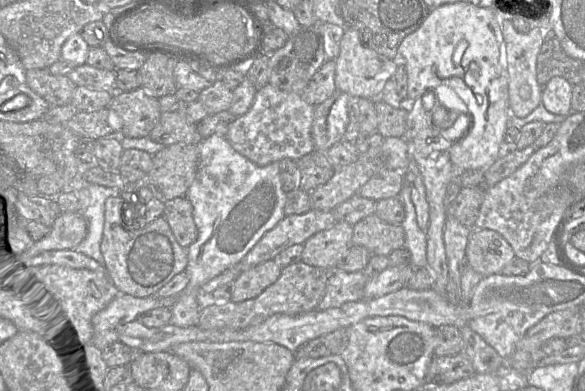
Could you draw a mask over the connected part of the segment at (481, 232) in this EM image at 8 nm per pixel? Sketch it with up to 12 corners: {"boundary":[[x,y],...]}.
{"boundary":[[473,229],[466,263],[482,277],[514,257],[500,233]]}

